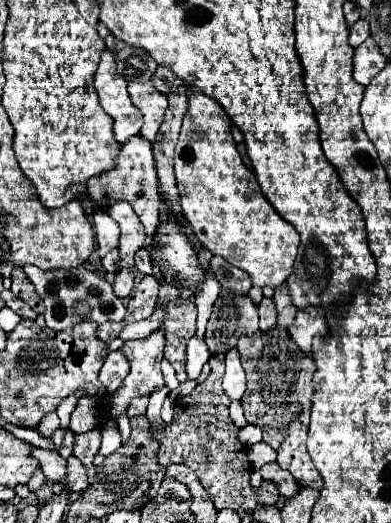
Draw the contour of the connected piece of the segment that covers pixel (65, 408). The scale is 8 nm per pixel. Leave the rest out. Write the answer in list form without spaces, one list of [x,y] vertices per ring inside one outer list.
[[[78,391],[76,395],[66,397],[66,399],[58,405],[56,413],[58,413],[60,423],[62,423],[62,427],[64,427],[64,429],[68,427],[68,423],[70,423],[70,413],[74,411],[74,407],[76,407],[76,403],[78,403],[78,399],[80,399],[80,397],[82,397],[82,391]]]

